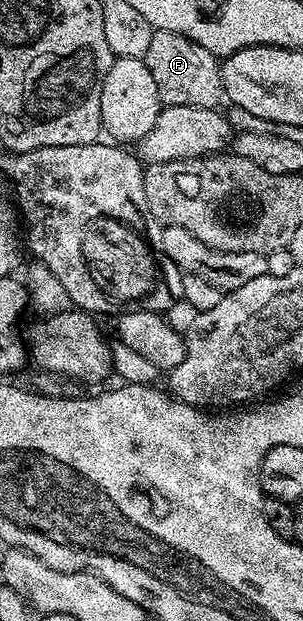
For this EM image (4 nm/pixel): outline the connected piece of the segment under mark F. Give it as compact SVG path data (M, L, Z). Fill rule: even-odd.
M153 31L150 38L150 50L146 50L144 65L150 70L154 83L158 86L158 98L164 106L198 106L199 108L216 108L219 100L225 99L224 83L220 77L221 61L206 46L198 46L190 38L173 32Z

